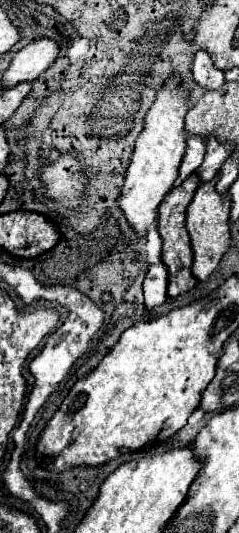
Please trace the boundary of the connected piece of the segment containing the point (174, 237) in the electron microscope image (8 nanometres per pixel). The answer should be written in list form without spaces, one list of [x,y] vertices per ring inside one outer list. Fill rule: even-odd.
[[[193,173],[189,179],[185,179],[179,187],[171,189],[167,193],[167,199],[163,199],[163,203],[159,205],[159,217],[157,217],[157,229],[159,235],[163,239],[163,251],[161,251],[161,261],[167,267],[169,273],[169,285],[167,285],[167,297],[179,297],[187,291],[191,291],[197,285],[197,279],[191,273],[191,263],[193,263],[193,251],[191,251],[191,243],[189,243],[189,233],[185,229],[185,209],[193,199],[193,193],[199,187],[199,179]]]

